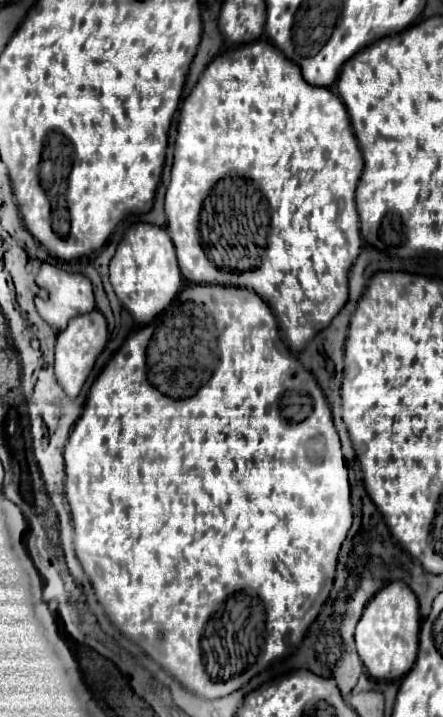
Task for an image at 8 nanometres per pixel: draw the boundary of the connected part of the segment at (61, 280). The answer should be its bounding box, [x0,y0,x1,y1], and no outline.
[35,262,95,332]

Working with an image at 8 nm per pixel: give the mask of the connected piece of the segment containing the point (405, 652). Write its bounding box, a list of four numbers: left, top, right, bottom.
[355,582,419,680]

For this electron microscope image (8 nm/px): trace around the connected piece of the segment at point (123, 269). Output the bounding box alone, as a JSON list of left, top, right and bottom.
[109,222,183,326]

